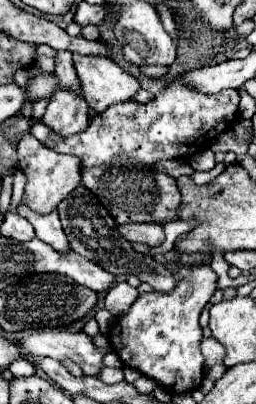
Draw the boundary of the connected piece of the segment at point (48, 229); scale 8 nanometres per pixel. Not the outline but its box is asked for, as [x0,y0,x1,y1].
[17,204,69,252]

